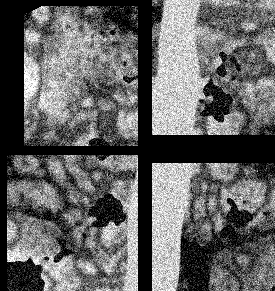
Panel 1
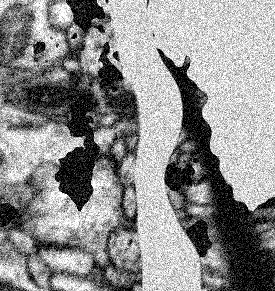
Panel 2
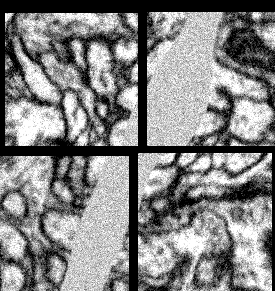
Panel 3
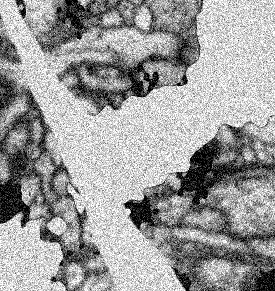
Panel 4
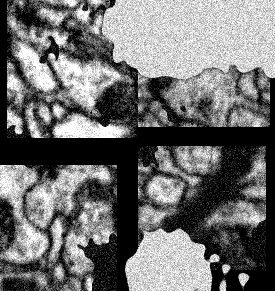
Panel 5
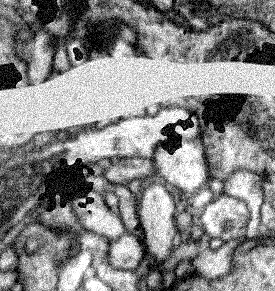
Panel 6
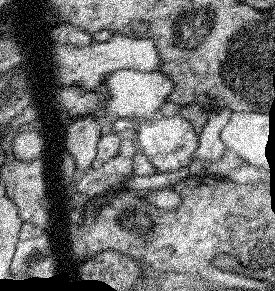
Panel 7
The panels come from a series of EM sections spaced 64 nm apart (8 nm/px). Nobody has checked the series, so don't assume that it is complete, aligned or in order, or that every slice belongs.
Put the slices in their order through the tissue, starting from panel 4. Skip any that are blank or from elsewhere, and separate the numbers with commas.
4, 6, 7, 1, 3, 5, 2

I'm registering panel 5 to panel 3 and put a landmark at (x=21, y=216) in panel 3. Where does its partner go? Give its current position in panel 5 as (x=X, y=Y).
(x=211, y=122)

